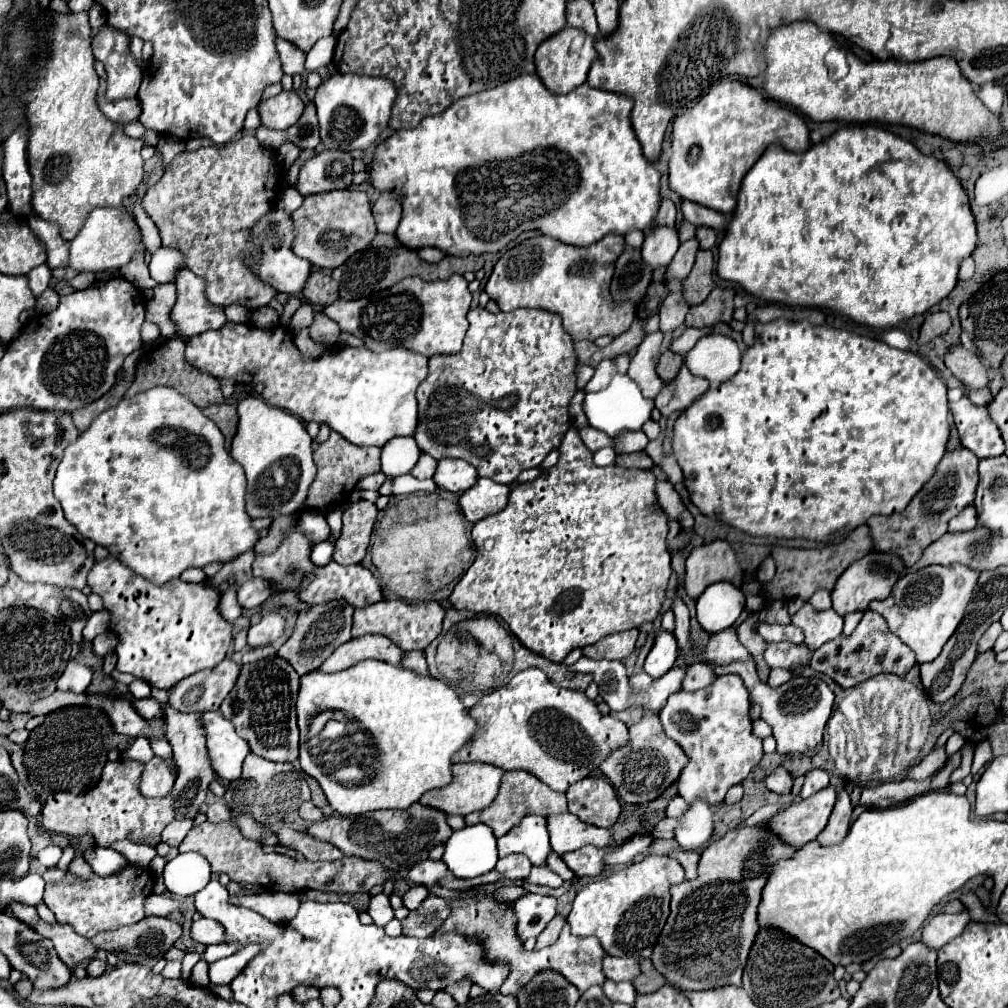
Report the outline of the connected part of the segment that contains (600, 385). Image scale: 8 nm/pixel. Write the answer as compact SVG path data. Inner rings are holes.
M609 359L601 361L601 363L597 365L597 369L595 369L595 375L591 377L591 381L589 381L587 387L585 387L585 393L595 393L595 391L599 391L599 389L605 389L605 387L609 385L613 373L615 373L615 363L609 361Z

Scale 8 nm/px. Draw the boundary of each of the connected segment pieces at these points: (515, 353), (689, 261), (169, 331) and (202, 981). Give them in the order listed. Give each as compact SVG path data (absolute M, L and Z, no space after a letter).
M477 307L469 311L467 319L469 331L463 349L455 355L429 357L429 375L417 389L419 423L413 437L423 453L435 459L465 459L477 469L479 477L509 485L521 471L539 467L553 449L559 449L561 437L571 427L567 407L577 393L573 339L563 329L561 317L541 309L517 309L493 315Z
M696 238L681 243L675 257L667 268L664 282L668 283L672 280L683 282L693 268L696 253L699 249L699 242Z
M159 285L153 289L153 293L155 293L153 299L147 303L147 319L161 329L161 335L165 339L169 339L175 335L175 325L169 317L177 297L175 285Z
M199 959L197 965L193 967L193 985L209 985L209 975L207 975L207 969L209 969L209 963L205 959Z

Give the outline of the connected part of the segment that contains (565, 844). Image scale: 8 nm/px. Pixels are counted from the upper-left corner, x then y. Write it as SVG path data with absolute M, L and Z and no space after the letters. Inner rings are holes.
M571 813L549 815L547 821L551 833L551 847L557 855L581 849L583 845L593 845L601 849L611 843L611 833L607 829L583 823Z

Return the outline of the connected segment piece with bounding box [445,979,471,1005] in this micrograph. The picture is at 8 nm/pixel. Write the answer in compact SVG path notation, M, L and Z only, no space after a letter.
M463 979L463 981L459 981L459 983L455 983L453 987L449 985L445 991L449 991L451 993L451 997L455 997L455 1001L457 1003L465 1003L465 1001L469 1000L469 992L471 989L471 981L467 981L467 979Z

